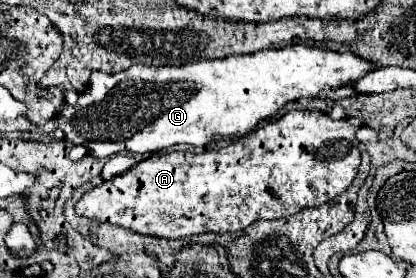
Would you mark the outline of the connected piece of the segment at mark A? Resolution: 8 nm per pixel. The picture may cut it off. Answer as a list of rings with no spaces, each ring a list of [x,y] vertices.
[[[290,110],[282,118],[252,130],[244,138],[220,150],[200,154],[168,152],[146,158],[128,172],[86,192],[78,200],[76,212],[98,222],[110,222],[140,234],[152,234],[168,240],[204,232],[242,232],[252,222],[288,218],[304,208],[314,208],[340,196],[352,184],[360,166],[360,150],[354,134],[356,126],[346,120],[330,120],[322,112]]]

